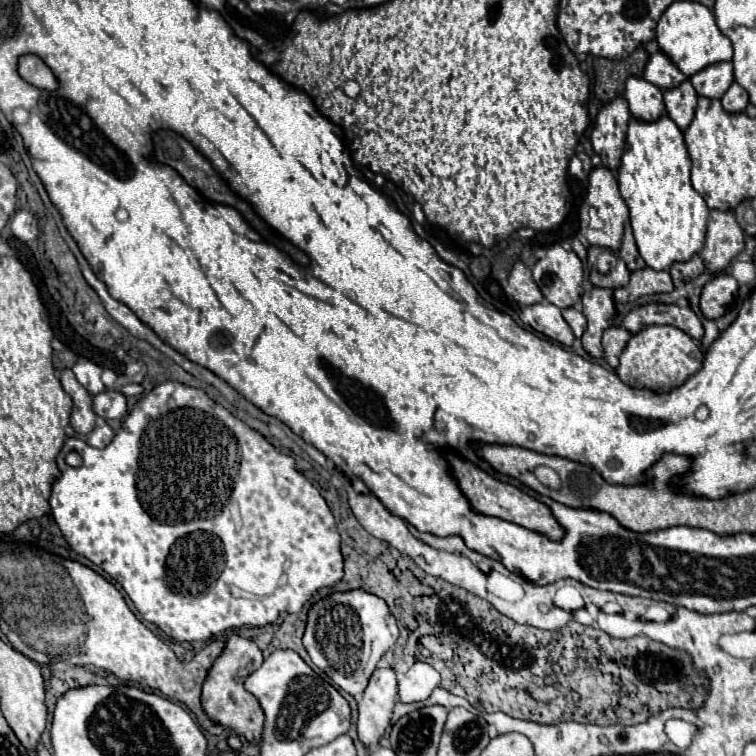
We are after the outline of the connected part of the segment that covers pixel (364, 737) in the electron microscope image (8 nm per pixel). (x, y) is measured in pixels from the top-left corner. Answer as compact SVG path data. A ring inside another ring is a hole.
M376 668L358 704L358 738L366 748L380 742L390 726L392 708L398 698L398 684L392 668Z

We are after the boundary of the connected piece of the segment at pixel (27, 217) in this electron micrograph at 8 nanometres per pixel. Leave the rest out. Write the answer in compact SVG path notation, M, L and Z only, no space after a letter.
M18 210L12 220L10 220L10 228L12 228L12 234L22 240L22 242L28 242L28 240L36 240L38 238L38 222L36 218L26 212L26 210Z

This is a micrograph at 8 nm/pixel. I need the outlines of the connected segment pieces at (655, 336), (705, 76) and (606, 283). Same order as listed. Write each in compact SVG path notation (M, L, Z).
M646 326L644 330L640 330L640 334L634 334L628 340L620 356L620 366L616 368L616 374L628 386L650 388L650 390L670 390L674 386L680 386L690 374L700 370L702 358L704 358L702 348L698 348L698 344L680 328Z
M716 62L712 66L706 66L698 74L690 76L690 82L696 88L698 96L722 98L722 94L734 82L734 68L730 62Z
M618 258L616 268L608 274L600 274L596 268L590 270L590 282L600 288L620 288L620 286L626 286L628 280L630 280L630 270L624 266L622 258Z

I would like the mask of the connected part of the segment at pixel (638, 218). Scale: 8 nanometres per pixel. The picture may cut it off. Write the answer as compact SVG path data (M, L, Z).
M662 114L654 122L632 118L618 168L620 196L630 210L630 224L644 262L654 270L668 270L674 262L690 260L704 246L708 206L690 184L690 158L682 130Z

